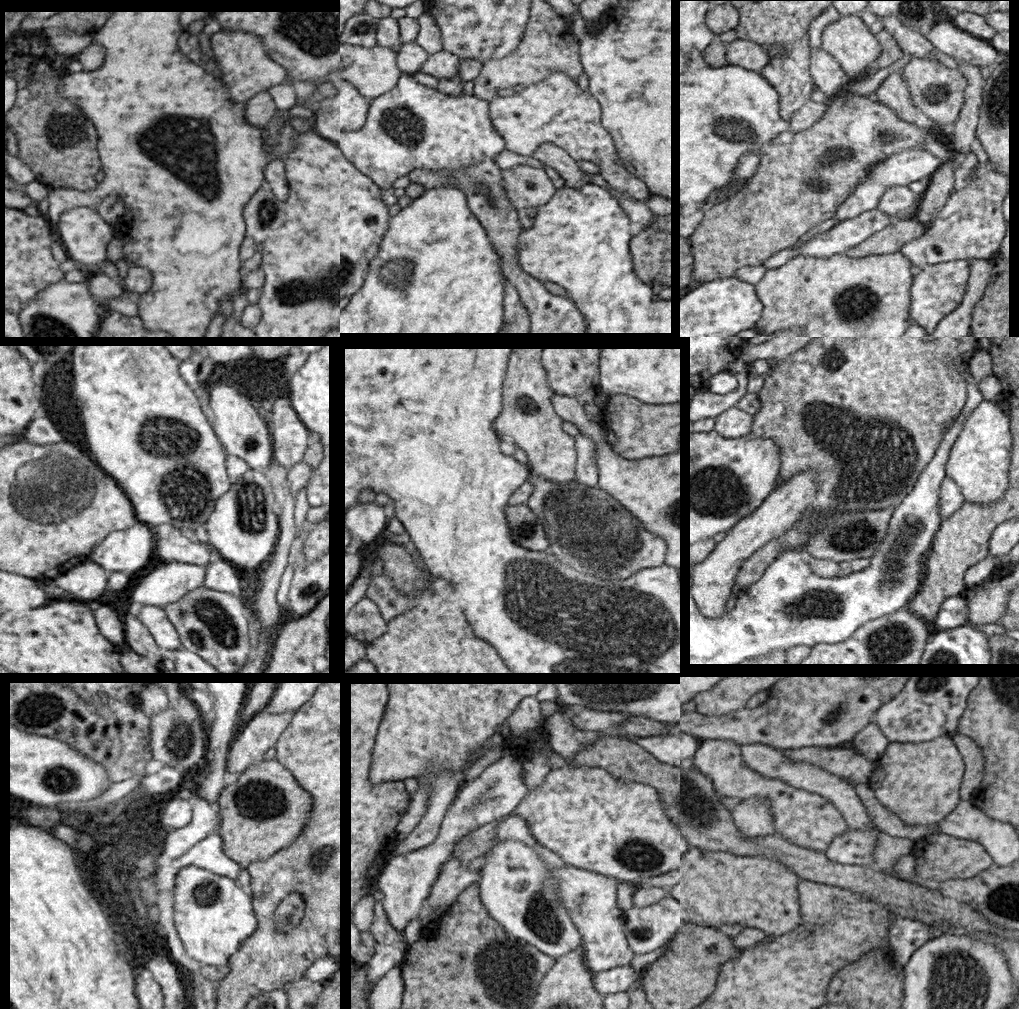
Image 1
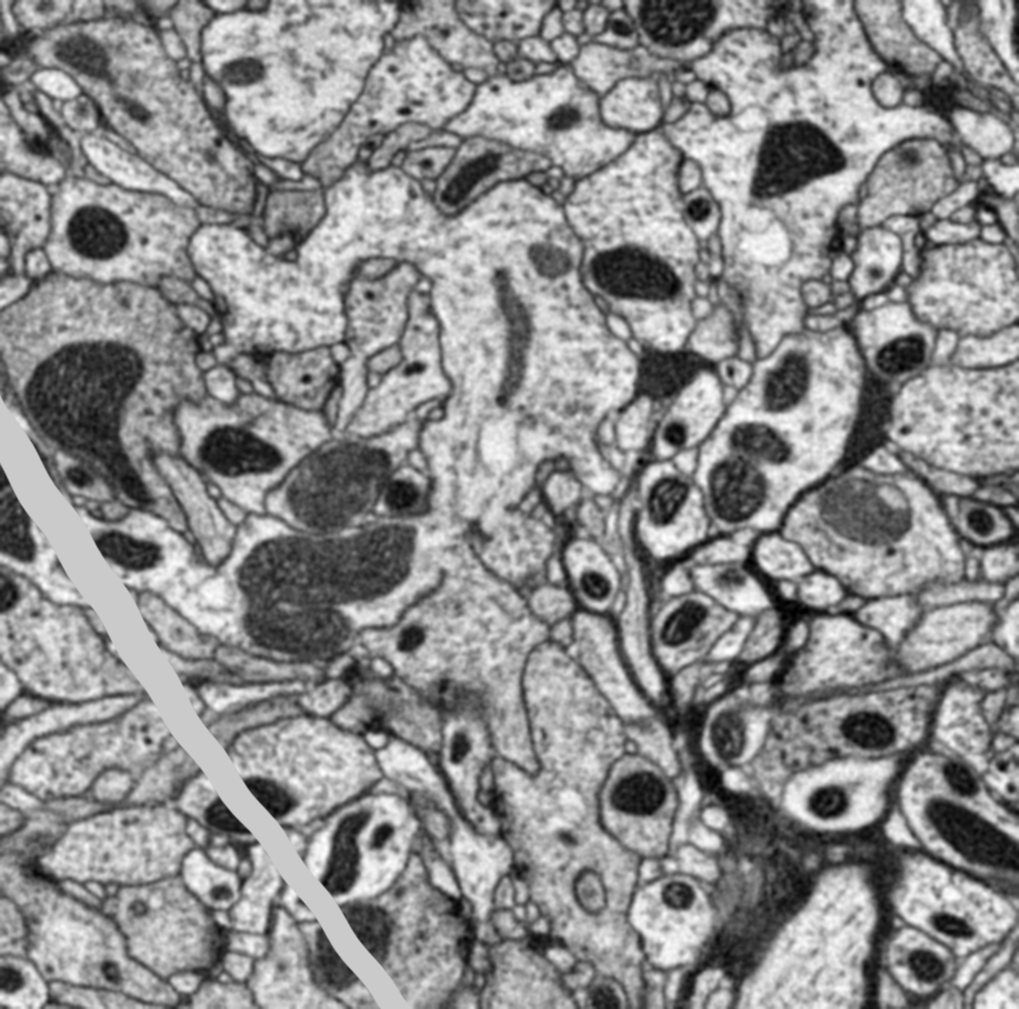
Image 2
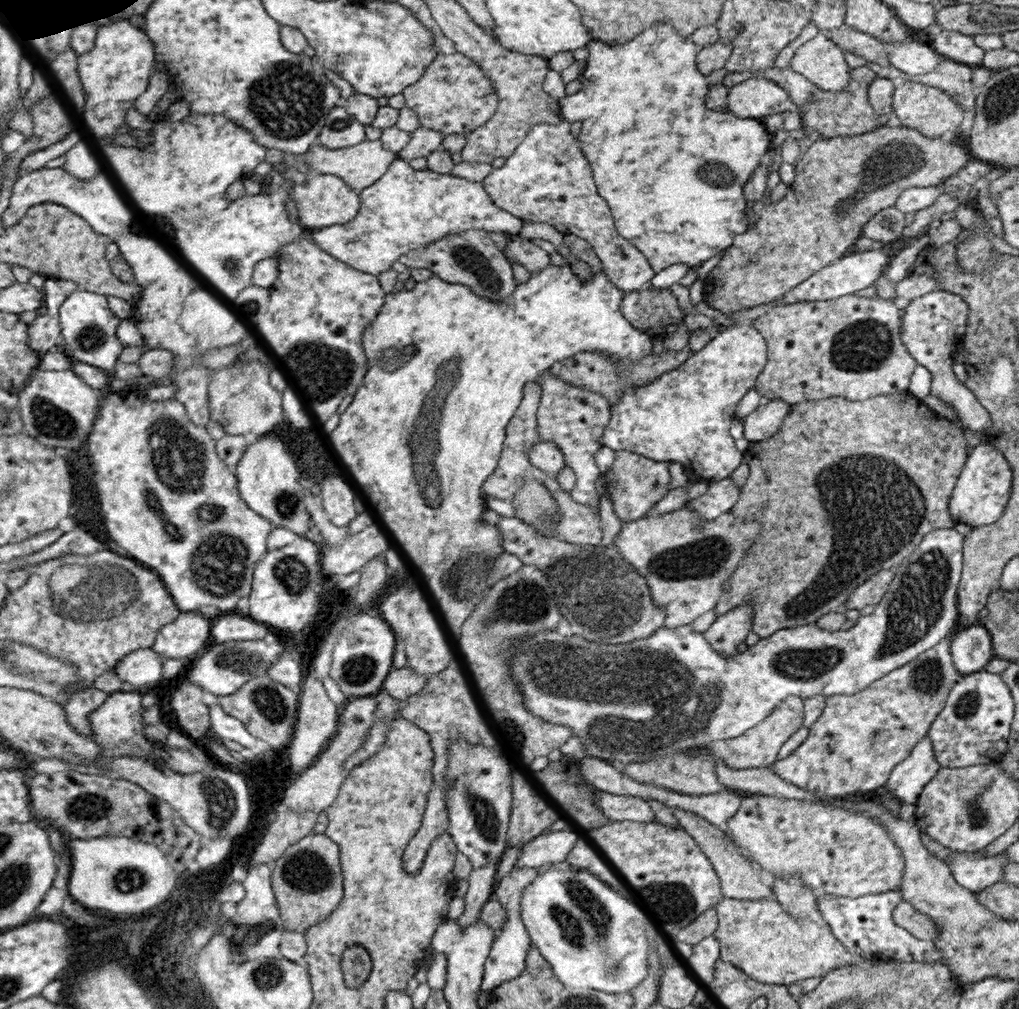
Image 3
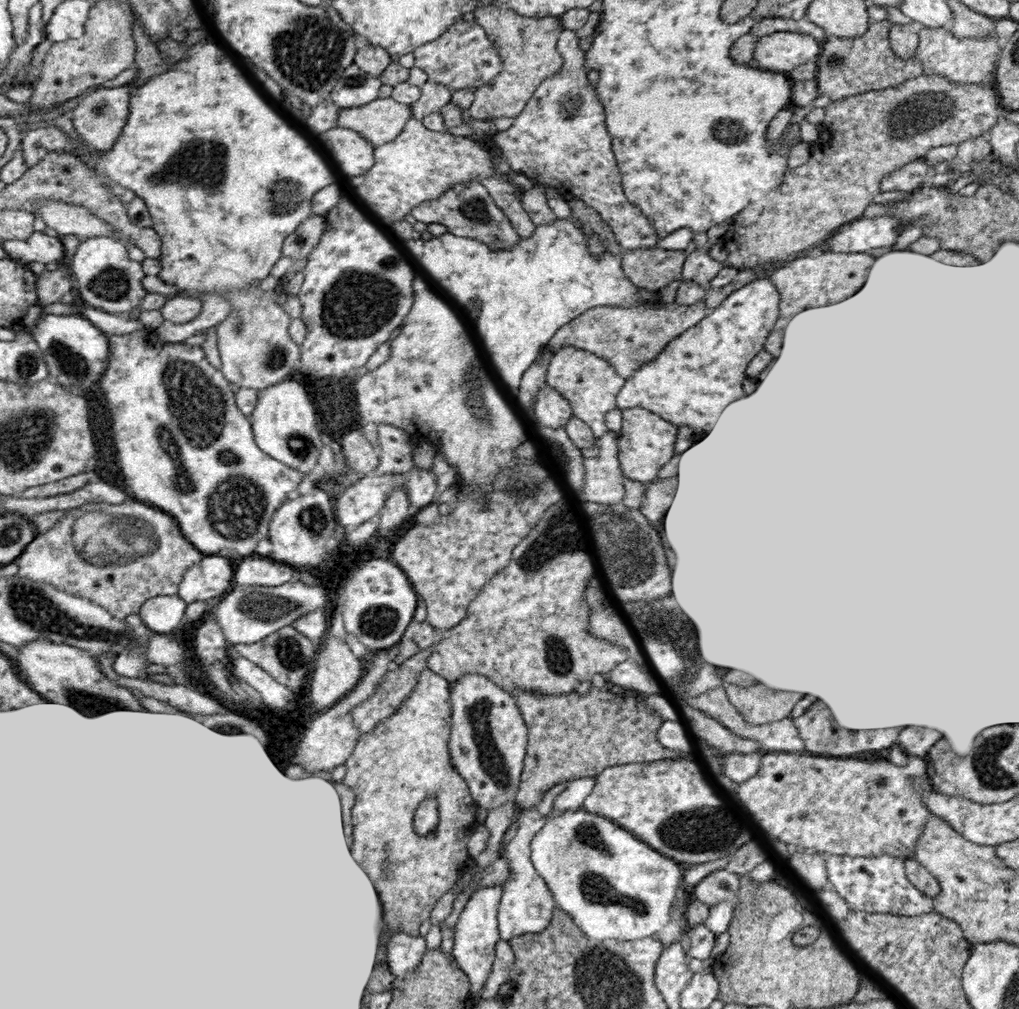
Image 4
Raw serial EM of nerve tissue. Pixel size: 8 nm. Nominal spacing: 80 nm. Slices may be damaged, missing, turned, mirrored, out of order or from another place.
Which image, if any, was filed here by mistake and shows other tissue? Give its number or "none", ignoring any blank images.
none

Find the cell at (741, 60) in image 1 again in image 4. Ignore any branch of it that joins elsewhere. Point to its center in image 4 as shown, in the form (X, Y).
(779, 52)

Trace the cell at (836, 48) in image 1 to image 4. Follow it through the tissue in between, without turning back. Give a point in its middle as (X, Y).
(836, 11)

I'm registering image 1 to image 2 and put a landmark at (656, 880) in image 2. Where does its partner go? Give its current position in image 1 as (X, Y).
(228, 881)

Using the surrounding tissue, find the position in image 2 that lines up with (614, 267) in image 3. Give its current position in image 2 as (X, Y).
(342, 167)

